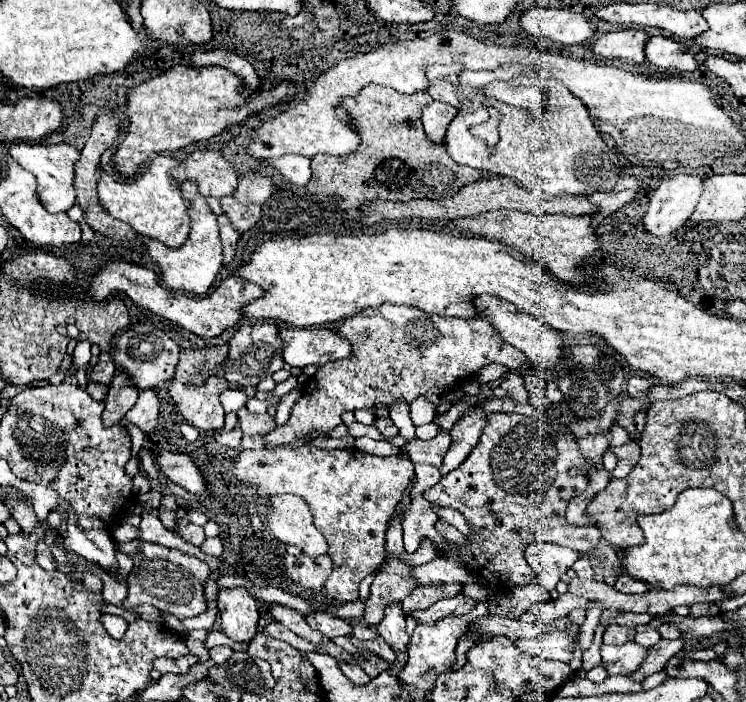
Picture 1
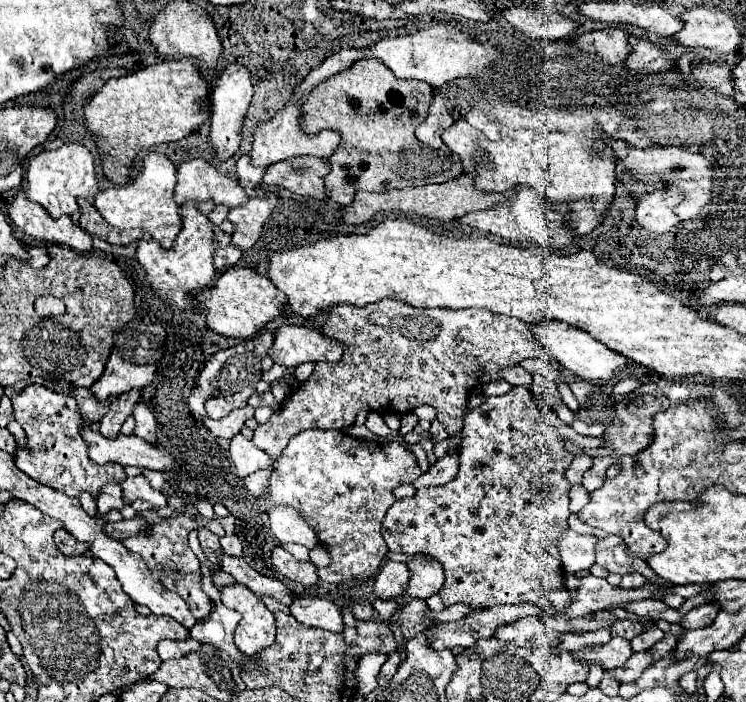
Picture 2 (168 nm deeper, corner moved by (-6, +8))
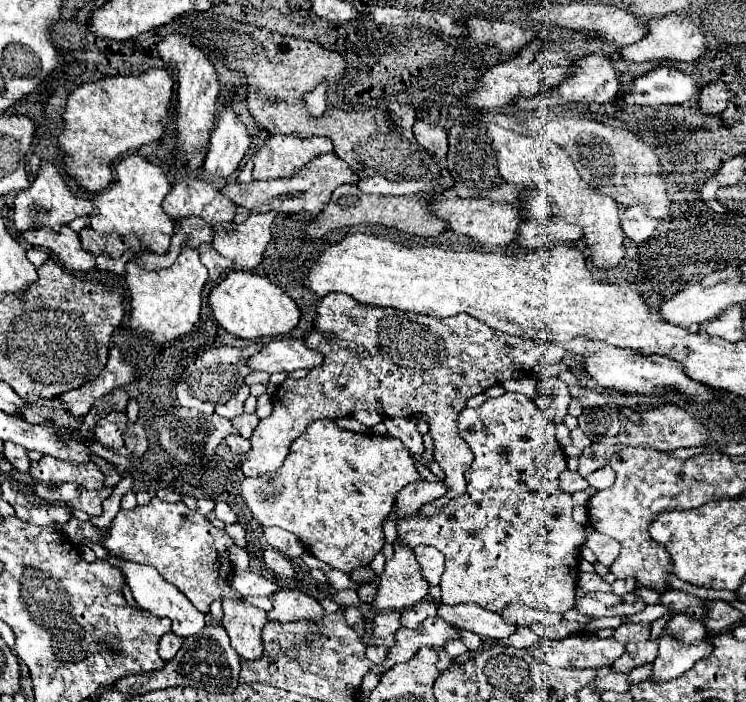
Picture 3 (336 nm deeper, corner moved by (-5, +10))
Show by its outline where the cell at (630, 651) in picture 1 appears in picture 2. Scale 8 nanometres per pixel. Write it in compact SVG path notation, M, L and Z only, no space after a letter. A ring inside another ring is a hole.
M612 637L610 643L606 643L606 645L584 647L580 651L574 651L574 655L578 661L582 661L586 665L594 663L594 665L612 669L612 667L622 667L622 663L626 663L626 659L630 659L632 647L630 647L630 641Z

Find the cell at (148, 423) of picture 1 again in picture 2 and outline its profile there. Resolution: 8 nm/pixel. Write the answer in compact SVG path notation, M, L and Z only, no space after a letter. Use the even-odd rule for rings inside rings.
M138 403L134 409L134 419L136 419L136 427L132 431L132 435L154 443L156 441L156 419L148 407L148 403Z

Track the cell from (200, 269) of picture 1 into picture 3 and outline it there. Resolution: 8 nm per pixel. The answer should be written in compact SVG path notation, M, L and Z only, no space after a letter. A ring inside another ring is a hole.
M185 245L181 249L177 261L169 269L155 269L147 271L137 265L137 259L133 257L127 263L127 277L125 283L131 291L131 329L139 333L147 333L155 345L161 345L165 341L171 341L179 335L185 335L193 329L193 325L199 319L201 311L201 291L207 283L207 269L201 265L197 249Z

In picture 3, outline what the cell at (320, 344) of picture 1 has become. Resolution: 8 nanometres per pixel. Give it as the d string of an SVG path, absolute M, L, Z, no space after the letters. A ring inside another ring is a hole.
M273 339L249 361L249 367L267 373L289 373L295 369L317 367L321 361L323 355L309 349L303 339Z

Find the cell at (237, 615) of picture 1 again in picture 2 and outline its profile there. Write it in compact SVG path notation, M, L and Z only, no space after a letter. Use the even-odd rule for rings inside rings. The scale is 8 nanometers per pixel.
M240 583L224 587L222 603L242 615L234 633L234 643L246 657L252 657L274 643L274 613L268 611L248 587L242 587Z

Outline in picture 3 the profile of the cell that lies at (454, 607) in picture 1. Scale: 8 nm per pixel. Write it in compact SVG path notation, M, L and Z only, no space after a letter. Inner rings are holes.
M387 609L387 611L381 611L373 621L375 621L375 629L373 629L373 633L371 633L371 637L367 637L367 641L369 643L373 643L373 645L385 645L385 647L393 647L395 643L397 643L397 639L395 639L395 633L397 633L397 629L401 627L401 623L399 623L399 619L401 619L401 611L397 611L397 609Z

